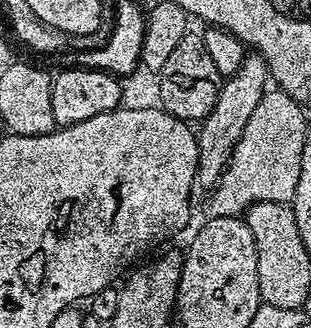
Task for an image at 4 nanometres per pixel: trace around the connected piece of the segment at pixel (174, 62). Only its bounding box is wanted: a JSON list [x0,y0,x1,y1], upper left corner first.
[159,32,222,124]

